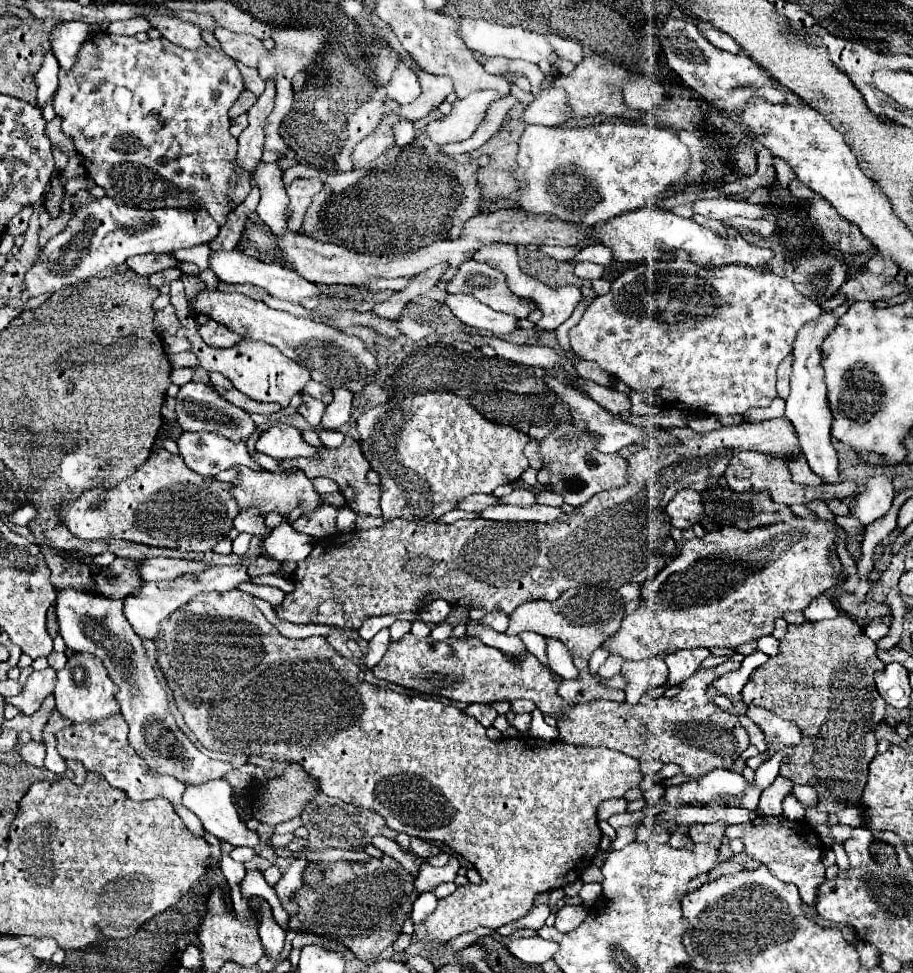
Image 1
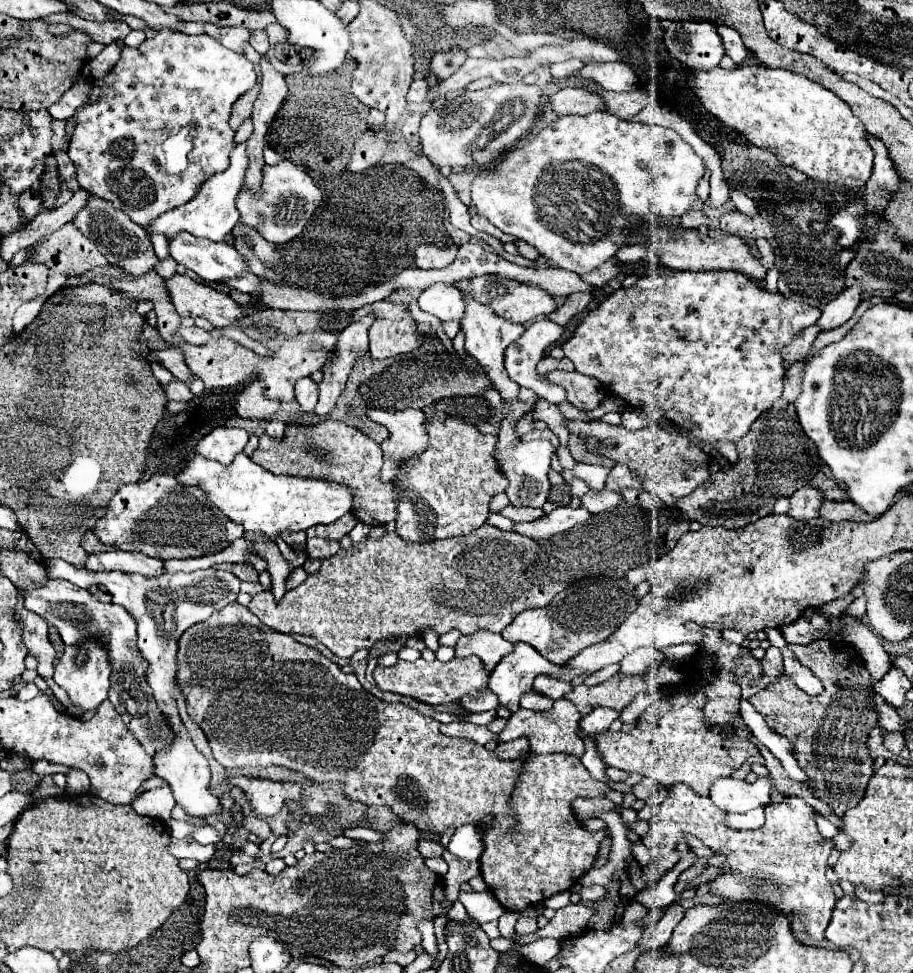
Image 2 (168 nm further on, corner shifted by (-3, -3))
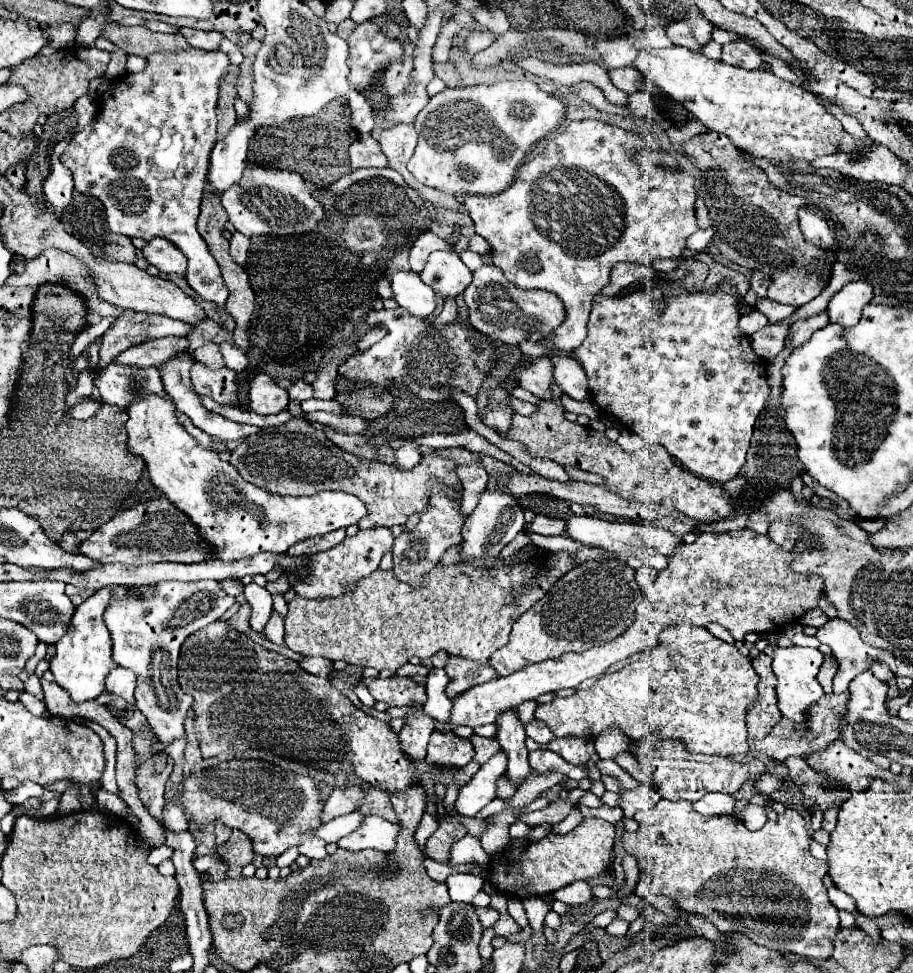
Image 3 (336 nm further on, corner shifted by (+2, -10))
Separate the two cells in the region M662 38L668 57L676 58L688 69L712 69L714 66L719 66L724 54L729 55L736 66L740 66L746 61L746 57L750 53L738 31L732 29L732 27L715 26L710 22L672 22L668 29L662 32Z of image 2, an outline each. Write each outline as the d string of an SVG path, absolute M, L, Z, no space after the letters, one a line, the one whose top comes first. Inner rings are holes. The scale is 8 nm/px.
M672 22L662 32L668 57L689 68L712 69L719 66L725 50L717 26L710 22Z
M717 26L725 54L734 60L736 66L742 65L749 55L749 49L742 41L740 33L732 27Z

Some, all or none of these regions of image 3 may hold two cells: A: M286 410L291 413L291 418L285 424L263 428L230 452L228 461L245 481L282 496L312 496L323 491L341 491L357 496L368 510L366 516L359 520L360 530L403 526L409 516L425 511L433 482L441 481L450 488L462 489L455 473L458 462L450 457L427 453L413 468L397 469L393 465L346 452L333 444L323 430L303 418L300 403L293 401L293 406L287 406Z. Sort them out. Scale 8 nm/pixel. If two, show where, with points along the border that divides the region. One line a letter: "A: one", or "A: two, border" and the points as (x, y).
A: one

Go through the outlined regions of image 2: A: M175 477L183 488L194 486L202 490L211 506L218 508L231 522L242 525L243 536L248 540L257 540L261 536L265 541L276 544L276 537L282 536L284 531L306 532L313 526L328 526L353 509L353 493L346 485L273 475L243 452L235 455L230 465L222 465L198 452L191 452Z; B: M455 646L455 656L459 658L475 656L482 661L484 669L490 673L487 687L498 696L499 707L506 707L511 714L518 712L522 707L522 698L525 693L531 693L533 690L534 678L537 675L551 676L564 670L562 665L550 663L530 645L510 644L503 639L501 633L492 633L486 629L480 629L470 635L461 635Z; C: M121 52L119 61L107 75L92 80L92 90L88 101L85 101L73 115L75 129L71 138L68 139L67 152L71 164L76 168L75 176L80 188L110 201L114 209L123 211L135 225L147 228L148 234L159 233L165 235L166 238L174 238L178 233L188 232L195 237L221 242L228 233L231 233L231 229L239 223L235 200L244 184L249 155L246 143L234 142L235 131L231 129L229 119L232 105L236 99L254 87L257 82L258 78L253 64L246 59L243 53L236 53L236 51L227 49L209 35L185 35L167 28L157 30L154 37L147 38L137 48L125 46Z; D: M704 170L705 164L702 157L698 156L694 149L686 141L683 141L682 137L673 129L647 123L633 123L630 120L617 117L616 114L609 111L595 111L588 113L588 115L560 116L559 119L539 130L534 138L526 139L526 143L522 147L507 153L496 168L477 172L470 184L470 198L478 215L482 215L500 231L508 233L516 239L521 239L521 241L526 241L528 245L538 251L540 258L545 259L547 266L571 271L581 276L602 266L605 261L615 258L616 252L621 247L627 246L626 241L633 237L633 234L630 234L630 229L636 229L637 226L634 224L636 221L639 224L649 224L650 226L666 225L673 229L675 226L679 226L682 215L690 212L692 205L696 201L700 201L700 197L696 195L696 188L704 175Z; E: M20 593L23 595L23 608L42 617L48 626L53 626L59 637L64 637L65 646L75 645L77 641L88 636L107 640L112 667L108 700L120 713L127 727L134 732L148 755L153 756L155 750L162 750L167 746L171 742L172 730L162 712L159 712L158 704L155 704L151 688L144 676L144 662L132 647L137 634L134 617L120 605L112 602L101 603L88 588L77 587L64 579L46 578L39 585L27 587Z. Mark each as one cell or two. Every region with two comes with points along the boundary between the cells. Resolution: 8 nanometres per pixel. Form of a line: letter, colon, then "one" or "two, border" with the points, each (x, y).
A: one
B: two, border (513, 644), (512, 650), (490, 673)
C: two, border (234, 142), (226, 168), (212, 174), (190, 200), (167, 210), (146, 227)
D: one
E: one

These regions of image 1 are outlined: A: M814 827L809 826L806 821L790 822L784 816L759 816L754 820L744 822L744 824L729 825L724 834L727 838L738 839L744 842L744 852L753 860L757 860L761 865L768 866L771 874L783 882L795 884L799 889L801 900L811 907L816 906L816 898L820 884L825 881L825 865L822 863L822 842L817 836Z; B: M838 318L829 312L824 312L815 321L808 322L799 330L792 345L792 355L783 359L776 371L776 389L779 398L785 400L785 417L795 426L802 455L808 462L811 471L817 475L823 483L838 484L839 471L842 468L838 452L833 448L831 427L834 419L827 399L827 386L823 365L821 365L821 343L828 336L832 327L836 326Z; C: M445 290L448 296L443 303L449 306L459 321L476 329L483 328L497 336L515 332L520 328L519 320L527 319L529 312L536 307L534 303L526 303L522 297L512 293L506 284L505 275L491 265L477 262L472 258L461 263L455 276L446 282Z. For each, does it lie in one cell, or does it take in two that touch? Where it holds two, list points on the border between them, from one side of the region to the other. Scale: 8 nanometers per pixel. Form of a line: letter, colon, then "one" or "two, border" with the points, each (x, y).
A: one
B: two, border (792, 355), (789, 371), (789, 390), (785, 400)
C: two, border (448, 294), (466, 293), (493, 309), (512, 313), (520, 318)

